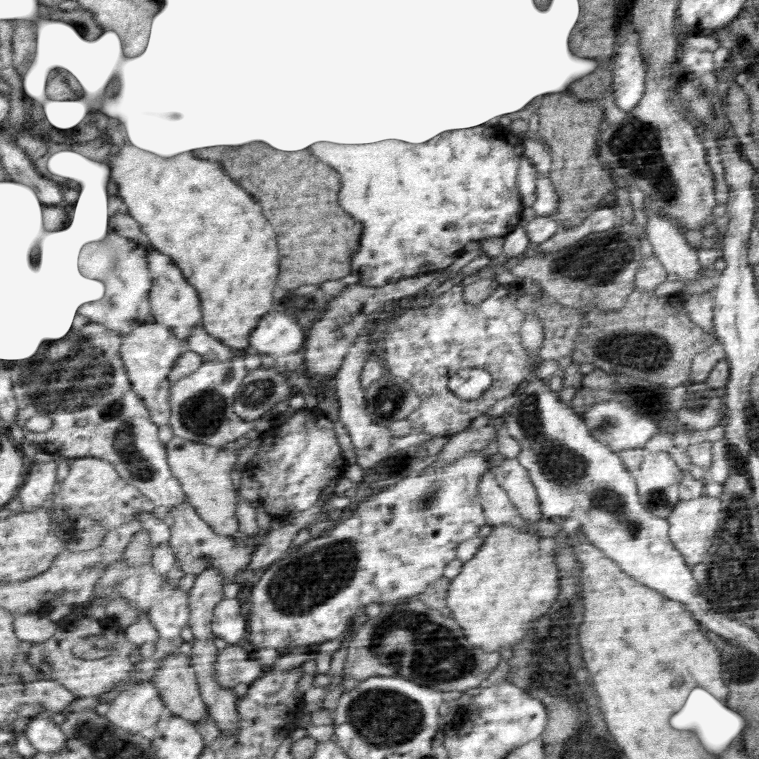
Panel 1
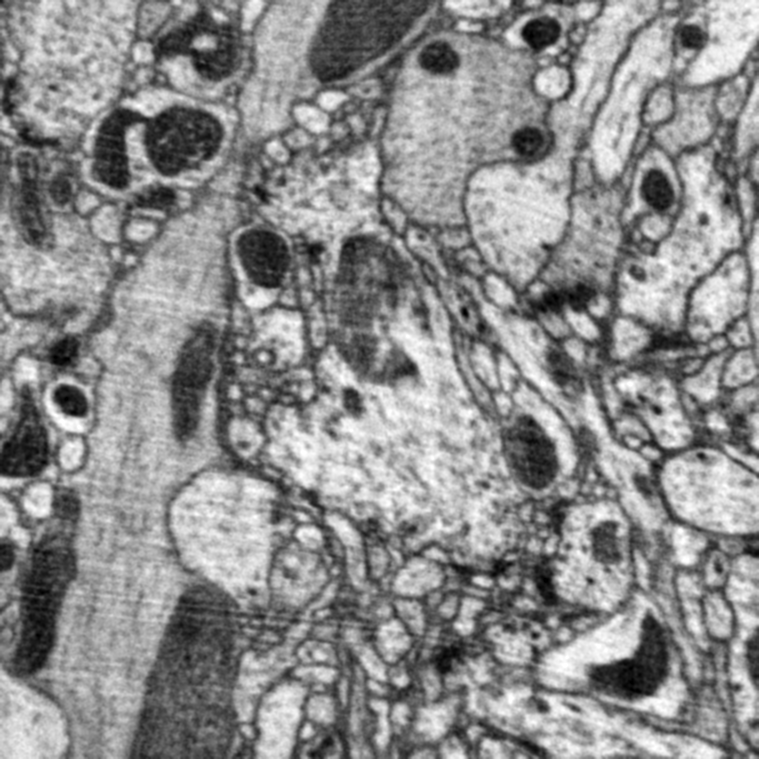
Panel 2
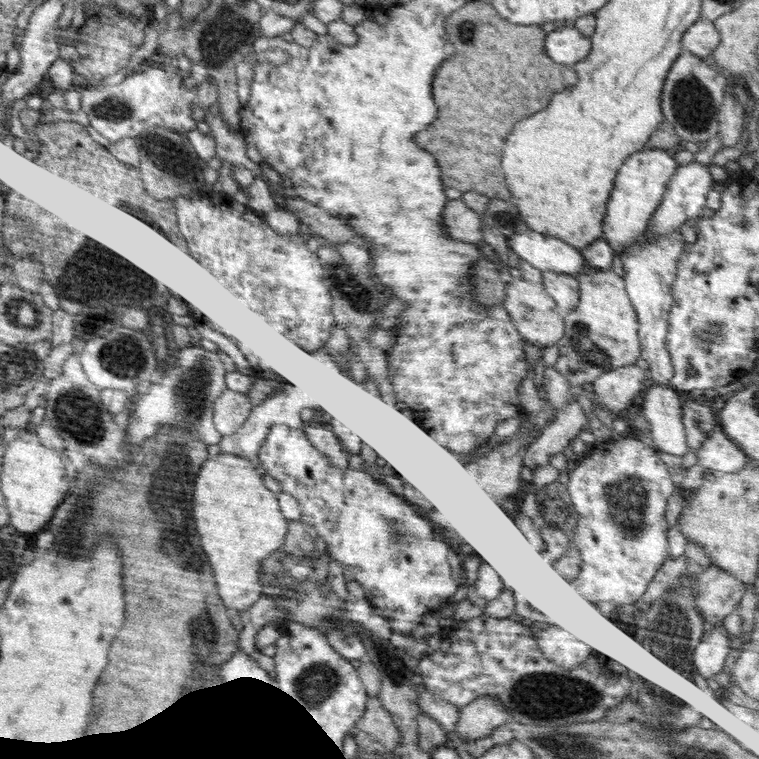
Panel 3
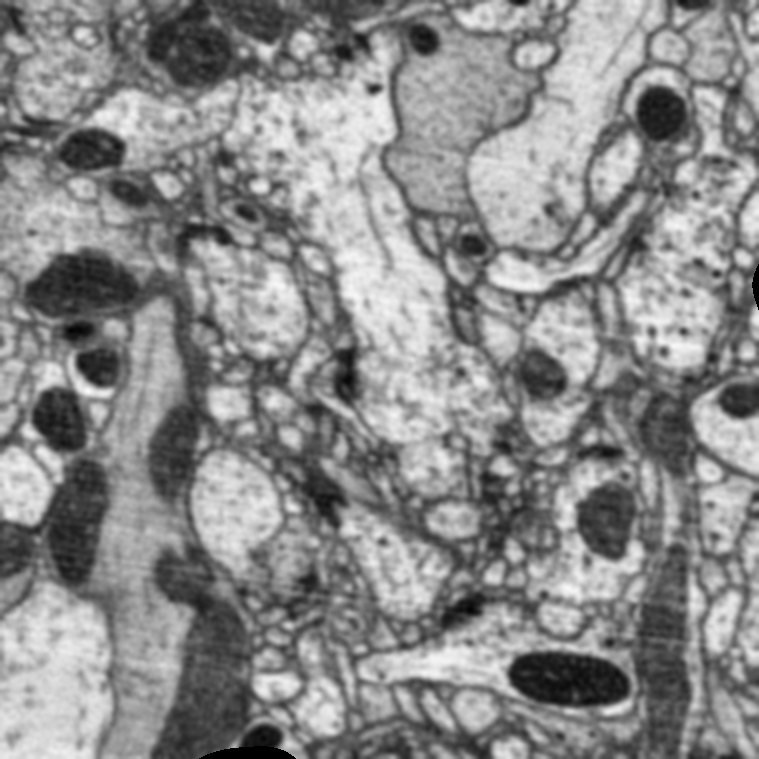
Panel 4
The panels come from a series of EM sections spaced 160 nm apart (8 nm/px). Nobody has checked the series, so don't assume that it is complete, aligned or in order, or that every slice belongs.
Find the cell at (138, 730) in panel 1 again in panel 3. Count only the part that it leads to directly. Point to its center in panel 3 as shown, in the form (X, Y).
(571, 649)

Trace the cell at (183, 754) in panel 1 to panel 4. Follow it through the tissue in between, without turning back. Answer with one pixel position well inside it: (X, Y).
(513, 750)

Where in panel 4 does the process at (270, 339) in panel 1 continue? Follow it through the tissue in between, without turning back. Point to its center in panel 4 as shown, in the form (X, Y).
(514, 270)

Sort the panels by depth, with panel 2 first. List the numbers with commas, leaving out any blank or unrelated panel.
2, 4, 3, 1

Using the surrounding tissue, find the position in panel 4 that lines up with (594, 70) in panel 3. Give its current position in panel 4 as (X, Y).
(562, 80)

